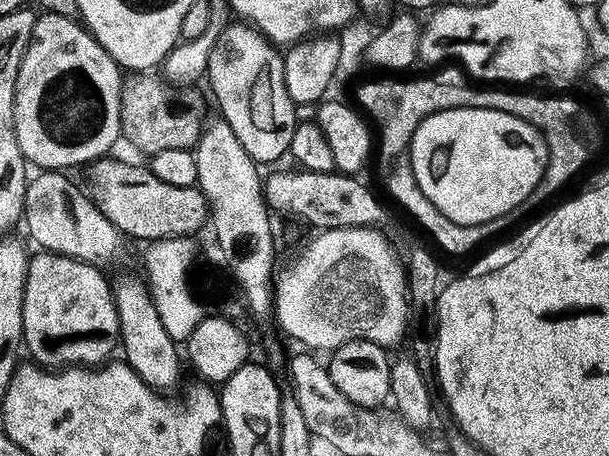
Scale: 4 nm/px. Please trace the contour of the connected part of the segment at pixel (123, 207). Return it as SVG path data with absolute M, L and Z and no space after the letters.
M100 157L89 169L92 178L92 199L119 231L129 239L151 242L170 237L197 235L196 232L209 219L208 202L197 185L173 186L163 182L147 165L134 165L114 159Z

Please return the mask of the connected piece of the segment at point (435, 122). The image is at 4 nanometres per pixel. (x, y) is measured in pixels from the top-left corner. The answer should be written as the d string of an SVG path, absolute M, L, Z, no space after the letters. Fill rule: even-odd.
M487 106L442 110L425 118L414 130L414 138L408 143L407 163L412 165L414 178L434 202L434 206L452 224L481 224L490 222L510 210L514 210L538 186L548 165L548 142L544 133L514 114L494 110Z

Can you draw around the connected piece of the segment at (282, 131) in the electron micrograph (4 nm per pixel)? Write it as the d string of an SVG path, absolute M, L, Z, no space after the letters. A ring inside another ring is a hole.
M247 22L230 23L210 50L206 81L208 80L217 102L220 103L218 112L230 124L230 129L237 135L250 158L260 166L265 166L271 160L278 159L280 155L283 157L287 153L290 138L294 138L294 130L298 123L298 108L287 93L283 64L281 49Z

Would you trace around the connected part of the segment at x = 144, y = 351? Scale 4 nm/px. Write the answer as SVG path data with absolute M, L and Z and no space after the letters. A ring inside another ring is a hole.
M124 276L120 281L115 281L114 295L116 298L116 309L118 310L118 322L120 323L120 342L122 345L123 359L135 370L142 382L157 390L168 390L180 380L180 360L182 364L182 352L178 349L177 341L166 334L166 326L162 326L162 318L158 318L158 310L152 301L152 293L143 279L136 279L132 276Z

